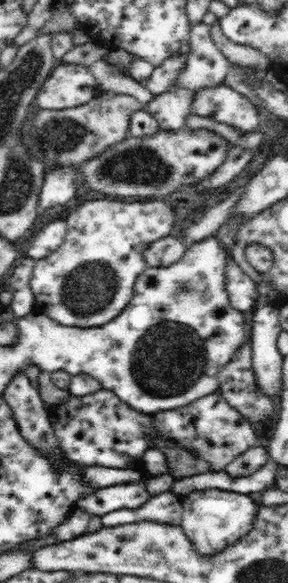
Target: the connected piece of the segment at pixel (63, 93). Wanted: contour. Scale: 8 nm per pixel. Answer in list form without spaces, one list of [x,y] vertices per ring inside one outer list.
[[[60,62],[37,90],[35,100],[43,108],[75,108],[98,92],[97,80],[87,67]]]

